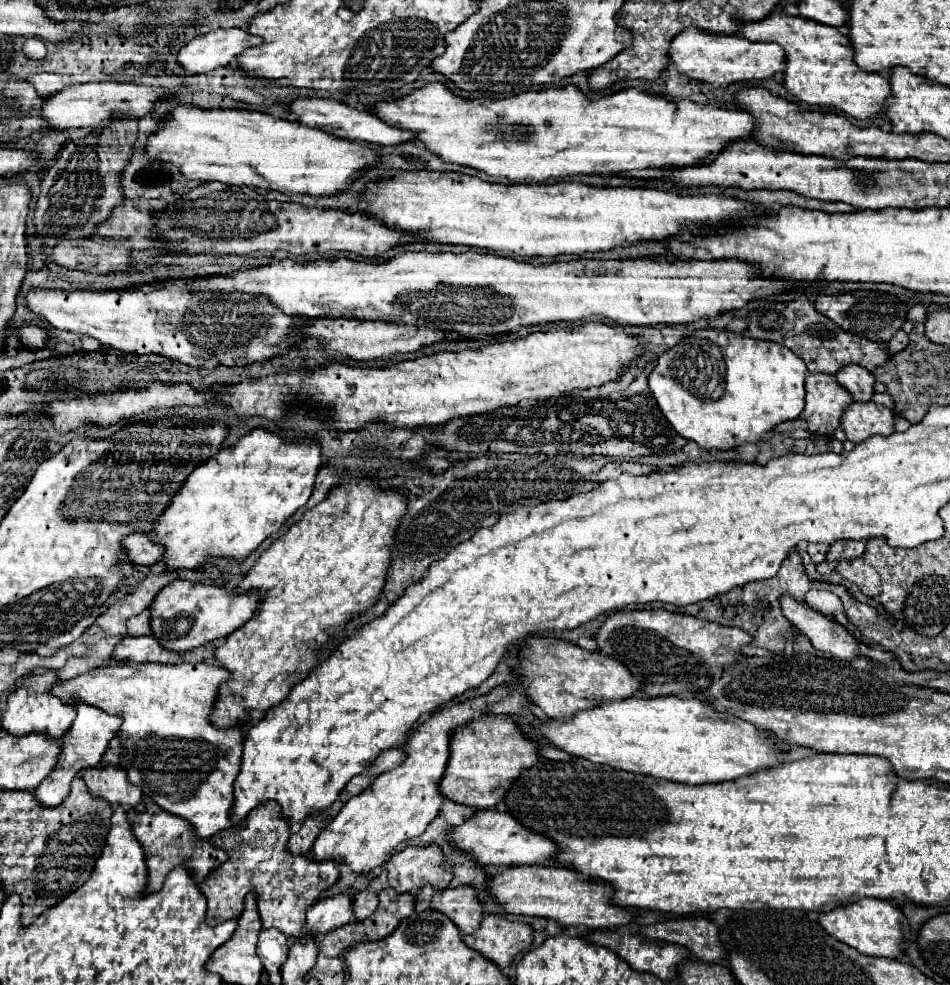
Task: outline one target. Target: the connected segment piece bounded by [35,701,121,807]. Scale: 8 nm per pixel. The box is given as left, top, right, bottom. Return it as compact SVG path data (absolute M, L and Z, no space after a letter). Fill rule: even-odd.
M77 703L77 717L71 725L71 729L63 735L61 739L61 757L55 765L55 769L51 771L51 775L47 775L41 785L35 789L35 797L41 805L45 807L55 807L59 805L67 795L69 795L69 789L71 789L71 781L73 777L81 771L81 769L87 769L87 767L97 767L99 761L101 761L101 755L105 753L109 741L117 735L121 727L121 717L117 715L109 715L105 713L103 709L97 709L93 705L87 705L87 703Z

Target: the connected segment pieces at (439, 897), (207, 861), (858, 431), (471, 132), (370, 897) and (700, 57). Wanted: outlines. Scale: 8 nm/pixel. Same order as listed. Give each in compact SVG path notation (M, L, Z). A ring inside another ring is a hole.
M425 885L417 893L417 911L437 909L451 917L463 933L475 933L483 919L483 903L477 897L473 885L461 885L455 889L435 891L431 885Z
M145 797L143 813L137 809L129 809L127 819L133 827L135 837L139 839L139 843L145 849L145 859L147 859L147 869L149 869L147 891L159 891L163 887L169 871L181 863L185 863L191 873L199 873L199 881L205 881L205 877L227 859L227 853L223 849L217 849L207 839L197 837L197 833L189 821L185 821L183 817L173 815L169 811L163 811L157 803L153 803L151 797Z
M873 401L853 403L849 405L849 409L845 409L841 417L841 427L847 439L857 445L871 435L891 435L895 431L895 417L891 409Z
M435 81L429 83L421 89L415 89L413 93L409 93L407 97L399 97L399 99L387 99L387 101L379 101L371 107L373 115L379 117L381 121L385 121L387 125L393 127L401 127L407 131L413 131L417 135L417 139L425 145L425 149L429 149L431 153L435 153L437 157L441 157L445 163L457 163L457 165L465 165L465 167L473 167L479 169L483 173L487 173L493 179L507 179L513 183L541 183L541 181L549 181L549 179L565 179L571 175L593 175L593 173L621 173L621 171L633 171L633 169L647 169L647 167L685 167L685 165L697 165L703 163L711 153L719 153L725 143L735 141L735 139L749 139L751 131L753 131L753 117L747 115L745 111L737 111L737 109L723 109L723 107L715 107L715 105L697 105L693 101L669 101L665 97L653 97L637 87L631 89L623 89L611 95L601 97L599 101L589 101L585 97L585 93L577 87L577 85L565 85L565 87L557 87L557 89L545 89L545 91L525 91L513 97L505 97L505 99L489 99L489 97L477 97L477 99L463 99L459 95L455 95L451 89L447 89L443 83Z
M367 887L355 895L355 919L365 919L367 915L373 915L377 909L377 891L373 887Z
M687 27L673 37L669 47L671 63L683 73L699 81L707 81L715 87L725 87L735 81L767 79L773 73L783 71L783 49L777 43L753 43L739 35L707 33L697 27Z

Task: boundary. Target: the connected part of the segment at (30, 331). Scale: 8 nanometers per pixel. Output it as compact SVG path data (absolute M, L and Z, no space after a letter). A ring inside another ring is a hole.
M21 325L19 337L21 337L23 345L29 349L41 349L41 347L45 347L45 341L47 341L47 333L43 329L39 329L37 325Z

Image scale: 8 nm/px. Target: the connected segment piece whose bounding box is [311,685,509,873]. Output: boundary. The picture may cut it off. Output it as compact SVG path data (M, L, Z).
M497 685L487 695L473 697L471 701L455 703L451 707L435 711L405 743L403 749L409 755L407 761L393 771L381 773L363 793L351 797L343 805L339 815L329 823L329 827L321 831L311 849L311 857L317 861L341 857L345 863L351 865L355 873L369 873L371 869L383 865L393 855L399 843L419 837L439 815L445 799L439 791L439 783L447 769L453 731L467 725L475 715L483 715L491 703L497 703L507 695L509 685Z

